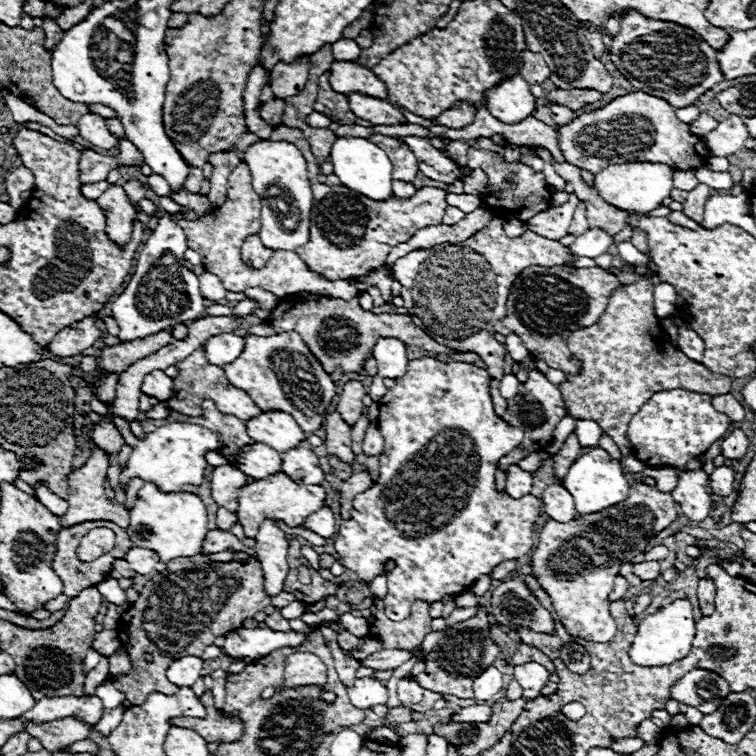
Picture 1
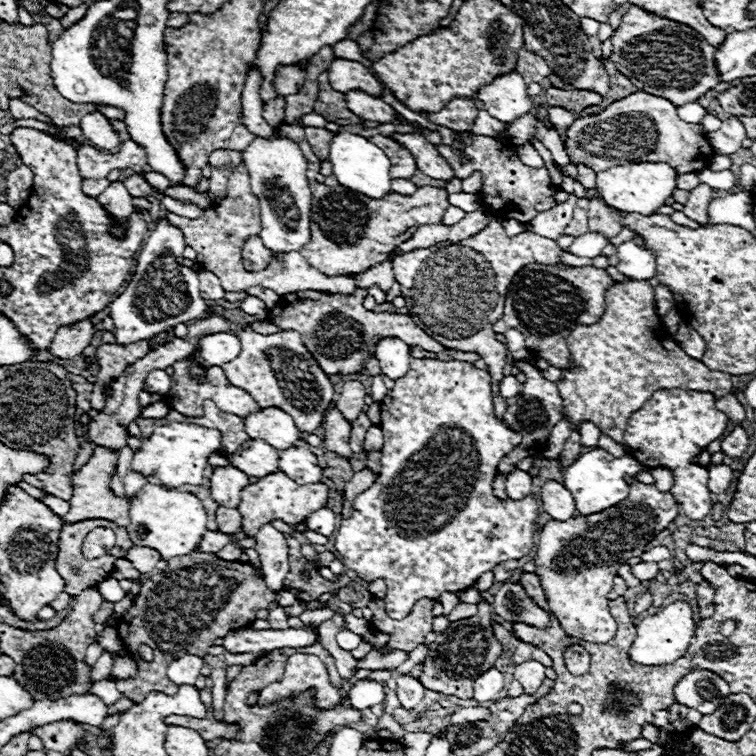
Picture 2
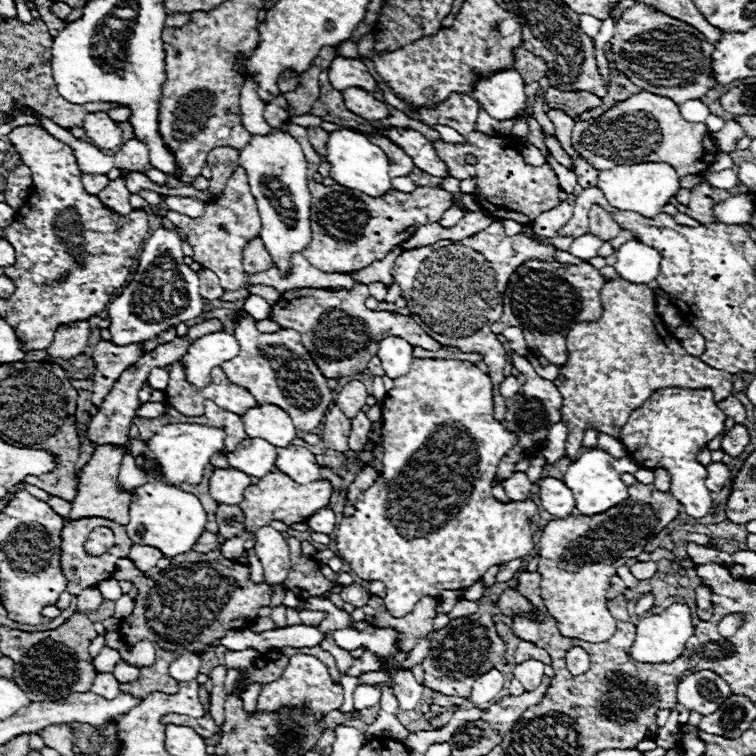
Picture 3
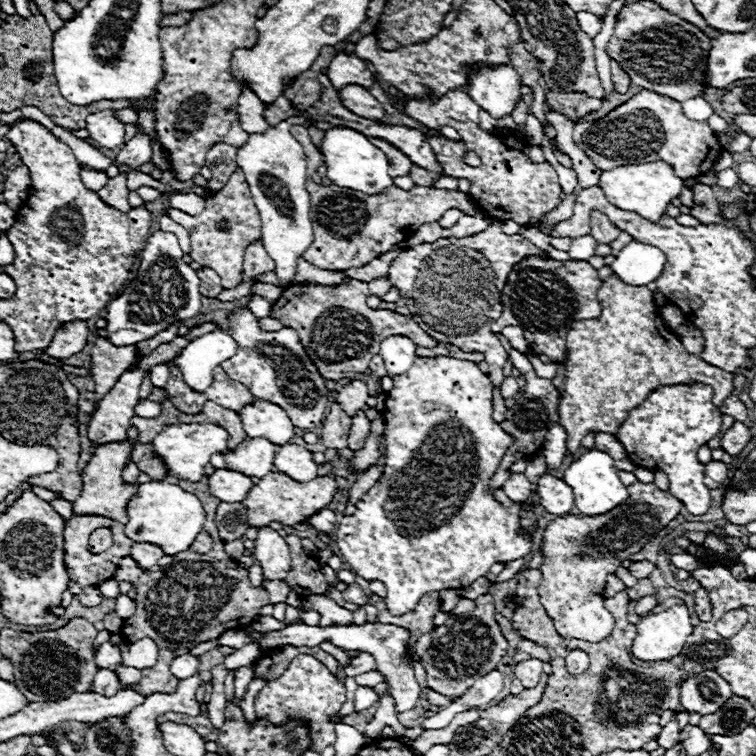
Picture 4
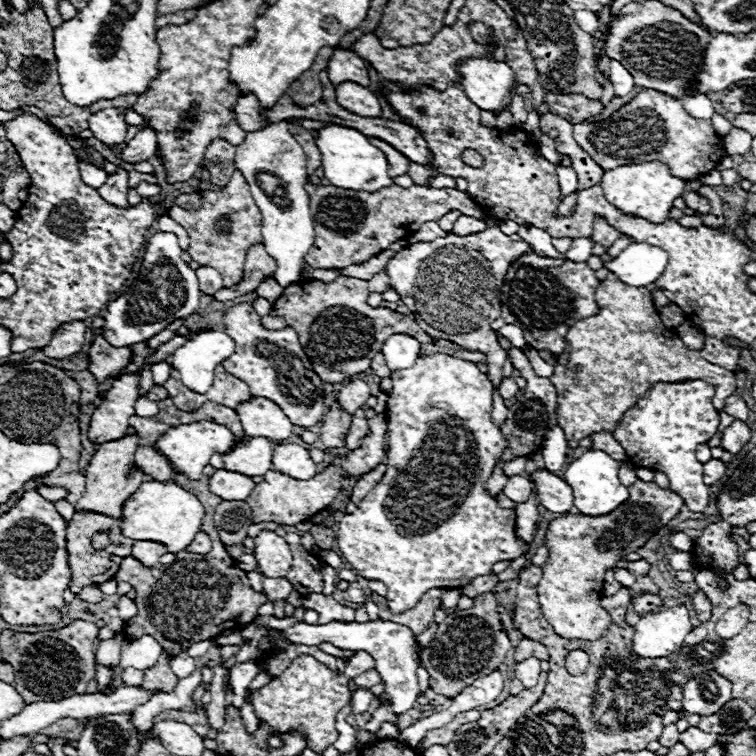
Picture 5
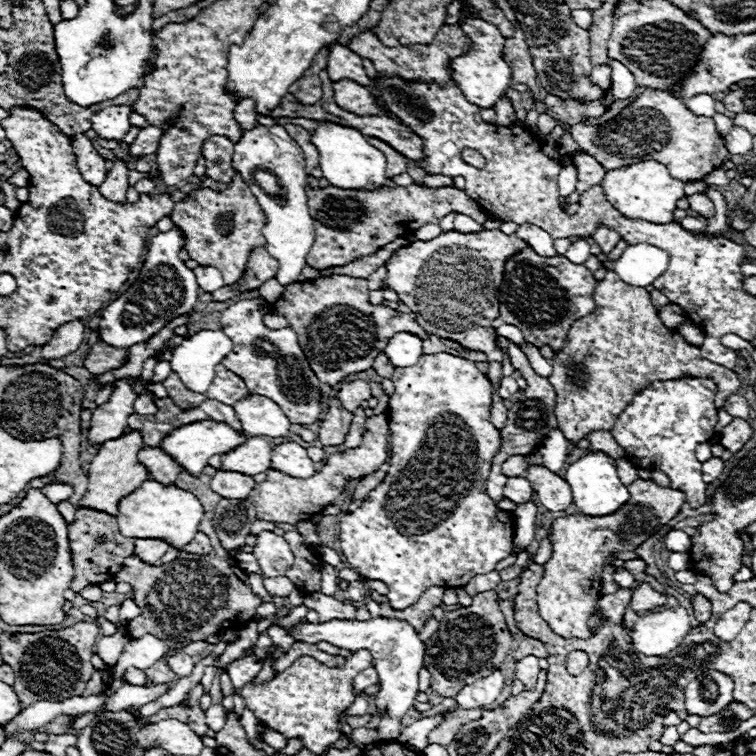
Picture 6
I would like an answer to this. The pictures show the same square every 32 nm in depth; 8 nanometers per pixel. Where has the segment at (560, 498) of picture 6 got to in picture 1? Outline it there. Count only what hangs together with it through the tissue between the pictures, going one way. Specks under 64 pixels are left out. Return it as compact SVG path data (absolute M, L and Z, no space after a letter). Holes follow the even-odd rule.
M550 484L542 492L542 510L556 522L570 522L578 514L574 510L574 500L562 484Z

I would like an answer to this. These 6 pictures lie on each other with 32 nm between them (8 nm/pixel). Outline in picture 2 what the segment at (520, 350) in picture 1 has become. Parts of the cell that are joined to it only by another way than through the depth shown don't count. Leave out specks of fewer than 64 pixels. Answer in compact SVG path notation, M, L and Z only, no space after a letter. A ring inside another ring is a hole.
M516 328L508 330L504 336L506 336L506 340L508 340L508 350L510 350L510 354L520 356L520 358L528 358L528 356L530 356L530 352L528 352L528 348L526 348L526 344L524 344L524 338L522 338L522 334L520 334Z

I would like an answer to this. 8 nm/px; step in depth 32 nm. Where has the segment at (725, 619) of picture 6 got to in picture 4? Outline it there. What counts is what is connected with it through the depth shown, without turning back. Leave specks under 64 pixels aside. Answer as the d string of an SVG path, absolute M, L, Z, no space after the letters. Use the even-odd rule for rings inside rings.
M732 610L726 613L716 624L716 632L722 636L722 638L732 638L744 624L748 622L748 612L742 610Z

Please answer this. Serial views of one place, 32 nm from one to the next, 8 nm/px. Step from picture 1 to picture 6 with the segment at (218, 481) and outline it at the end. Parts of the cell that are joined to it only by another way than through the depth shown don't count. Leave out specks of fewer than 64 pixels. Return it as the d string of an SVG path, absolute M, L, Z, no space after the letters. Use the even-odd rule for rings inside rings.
M218 470L210 482L212 490L216 490L222 498L248 498L250 490L256 486L252 476L246 474L230 474Z

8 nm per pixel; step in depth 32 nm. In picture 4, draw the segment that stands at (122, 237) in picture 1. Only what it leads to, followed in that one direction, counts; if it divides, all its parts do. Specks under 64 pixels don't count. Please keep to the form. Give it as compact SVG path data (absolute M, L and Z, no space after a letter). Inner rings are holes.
M120 170L118 176L108 178L108 184L98 190L100 198L118 210L130 210L128 204L128 186L126 186L126 172Z

